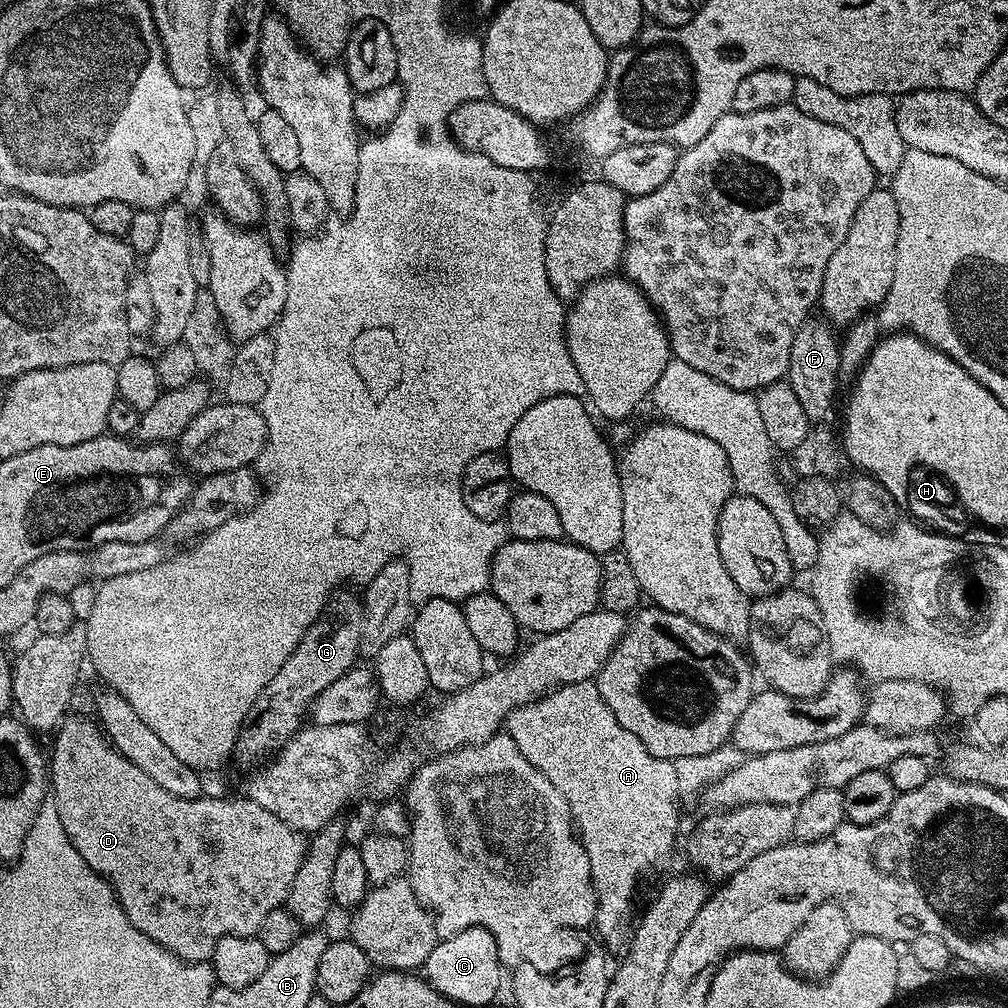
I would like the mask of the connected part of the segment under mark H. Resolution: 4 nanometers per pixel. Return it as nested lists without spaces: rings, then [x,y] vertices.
[[[916,460],[908,468],[908,476],[904,476],[904,492],[900,492],[900,497],[895,500],[897,505],[906,513],[909,512],[911,519],[925,530],[941,533],[945,536],[963,538],[969,544],[984,544],[986,538],[991,537],[992,531],[988,525],[988,520],[983,520],[968,508],[964,496],[960,496],[960,491],[956,489],[956,484],[948,477],[948,472],[940,472],[940,468],[932,468],[932,464],[924,464],[924,460]]]

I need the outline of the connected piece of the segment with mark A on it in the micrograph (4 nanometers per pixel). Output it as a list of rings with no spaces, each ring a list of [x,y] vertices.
[[[592,680],[554,688],[529,704],[516,708],[506,721],[506,735],[514,738],[526,762],[533,764],[554,785],[558,794],[566,798],[579,842],[590,862],[592,889],[596,892],[594,929],[609,949],[618,947],[620,943],[621,947],[630,932],[628,919],[632,916],[632,895],[640,879],[647,872],[666,867],[676,848],[682,795],[673,761],[650,754],[650,750],[646,750],[646,746],[642,746],[642,742],[638,742],[638,738],[618,722],[618,718],[614,718],[610,706],[606,706]]]

